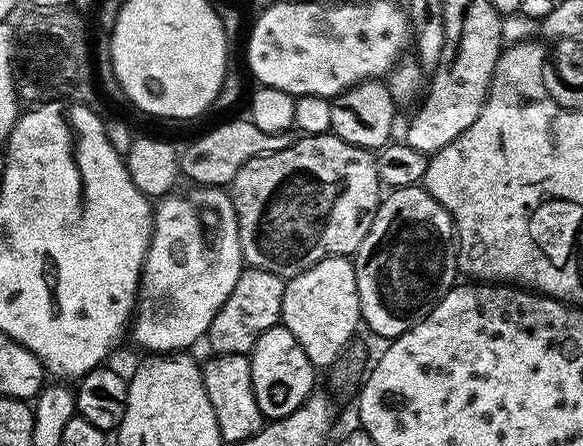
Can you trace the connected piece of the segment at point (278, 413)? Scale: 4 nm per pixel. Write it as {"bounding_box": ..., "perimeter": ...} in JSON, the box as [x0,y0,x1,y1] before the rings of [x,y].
{"bounding_box":[250,323,316,419],"perimeter":[[[279,323],[273,325],[260,339],[256,339],[254,348],[250,350],[250,370],[252,371],[252,387],[254,401],[258,404],[259,414],[266,419],[281,419],[292,415],[306,398],[315,392],[314,373],[316,366],[304,355],[304,347],[296,343],[296,335]]]}

